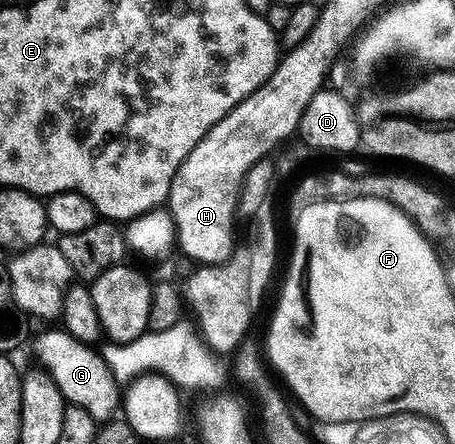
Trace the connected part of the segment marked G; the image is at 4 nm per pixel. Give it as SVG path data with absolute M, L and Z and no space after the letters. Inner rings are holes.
M43 331L35 339L35 355L39 358L38 366L42 368L52 381L61 389L64 400L70 406L85 409L89 417L97 421L107 421L118 410L121 393L115 382L109 365L102 354L94 346L77 341L68 331Z

